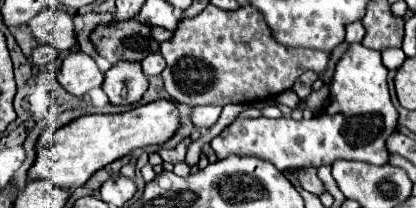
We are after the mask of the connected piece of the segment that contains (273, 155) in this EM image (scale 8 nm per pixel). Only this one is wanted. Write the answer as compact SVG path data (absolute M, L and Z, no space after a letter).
M348 44L344 54L340 56L334 72L334 80L330 84L330 104L322 110L322 114L312 116L310 120L292 120L292 118L238 118L230 126L226 126L212 142L212 150L218 158L228 158L230 154L238 156L262 156L274 164L280 172L288 170L304 170L304 168L318 168L324 164L334 164L336 160L364 160L376 166L384 166L390 158L386 148L388 136L398 126L398 112L390 100L388 92L388 68L382 64L382 56L376 50L364 48L362 44Z

